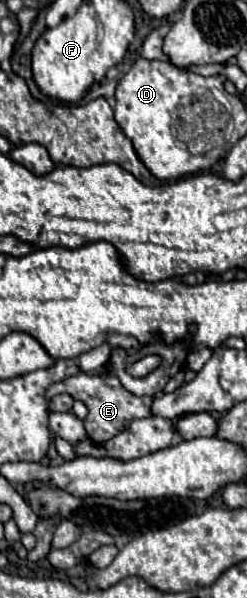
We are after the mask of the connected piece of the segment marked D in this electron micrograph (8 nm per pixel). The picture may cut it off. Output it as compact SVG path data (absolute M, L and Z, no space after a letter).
M138 58L128 74L116 86L116 106L114 116L122 132L130 138L138 158L144 166L158 178L158 180L178 180L196 172L206 172L214 166L214 160L206 156L192 156L188 150L180 150L174 144L174 136L170 130L172 116L170 112L176 110L178 100L186 94L192 94L198 86L216 86L224 90L224 76L198 76L176 68L170 62L160 60L146 60Z

